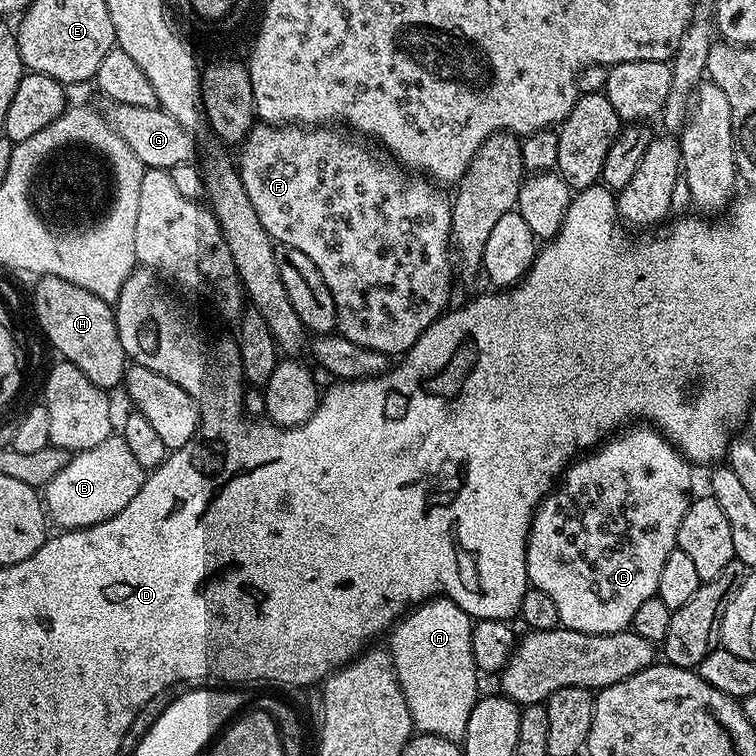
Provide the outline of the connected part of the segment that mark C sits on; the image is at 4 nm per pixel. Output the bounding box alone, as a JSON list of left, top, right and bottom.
[526,426,694,636]

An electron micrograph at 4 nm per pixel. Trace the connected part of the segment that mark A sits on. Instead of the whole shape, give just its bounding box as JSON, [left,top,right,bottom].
[391,594,480,741]

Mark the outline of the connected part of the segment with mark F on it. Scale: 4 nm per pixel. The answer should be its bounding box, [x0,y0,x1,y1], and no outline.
[238,122,454,358]

